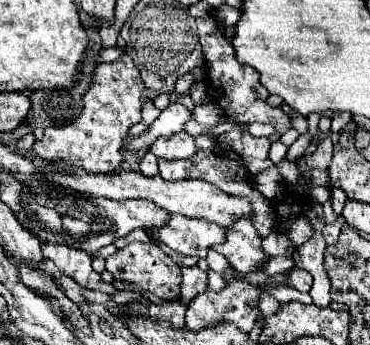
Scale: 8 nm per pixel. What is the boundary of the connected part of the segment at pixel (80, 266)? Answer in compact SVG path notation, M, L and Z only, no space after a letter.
M42 245L42 255L46 259L52 259L56 263L56 267L72 277L78 285L86 287L86 289L94 289L94 291L102 291L102 293L116 293L114 285L108 285L100 279L100 275L92 269L92 257L80 249L72 249L66 245Z

